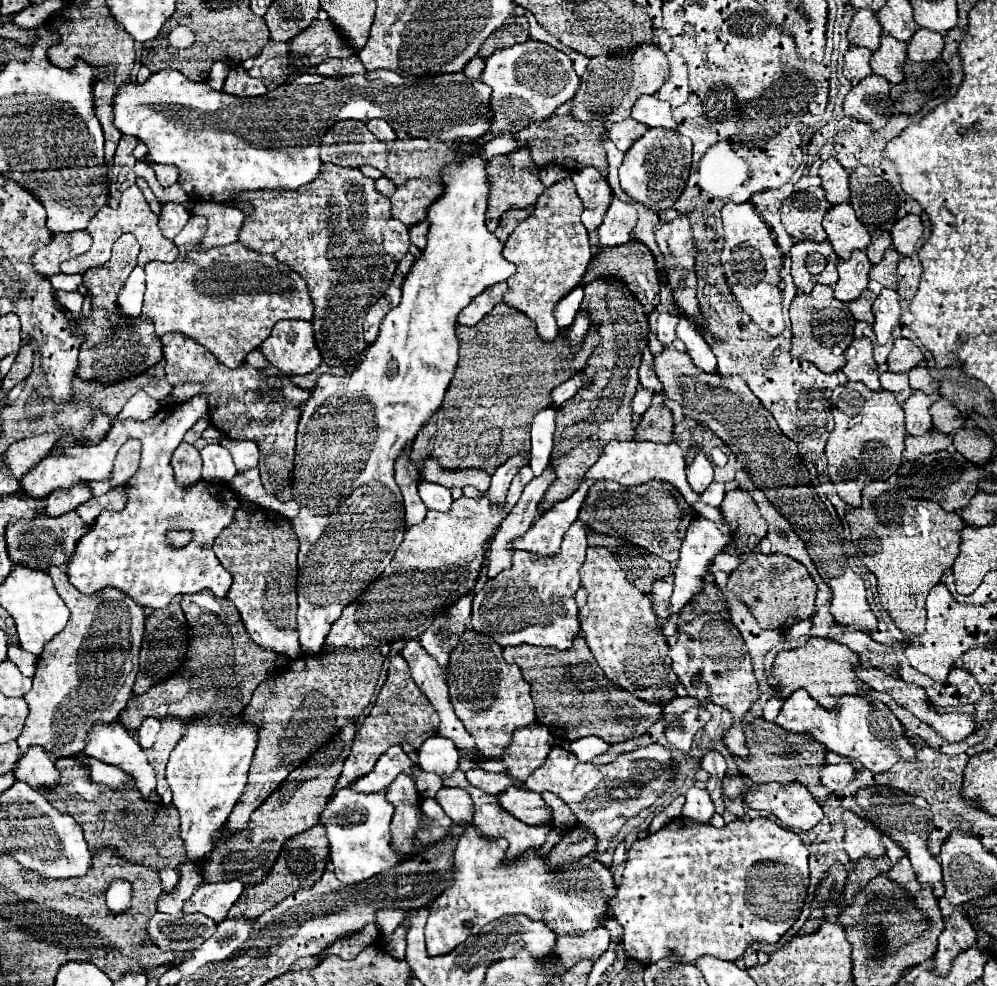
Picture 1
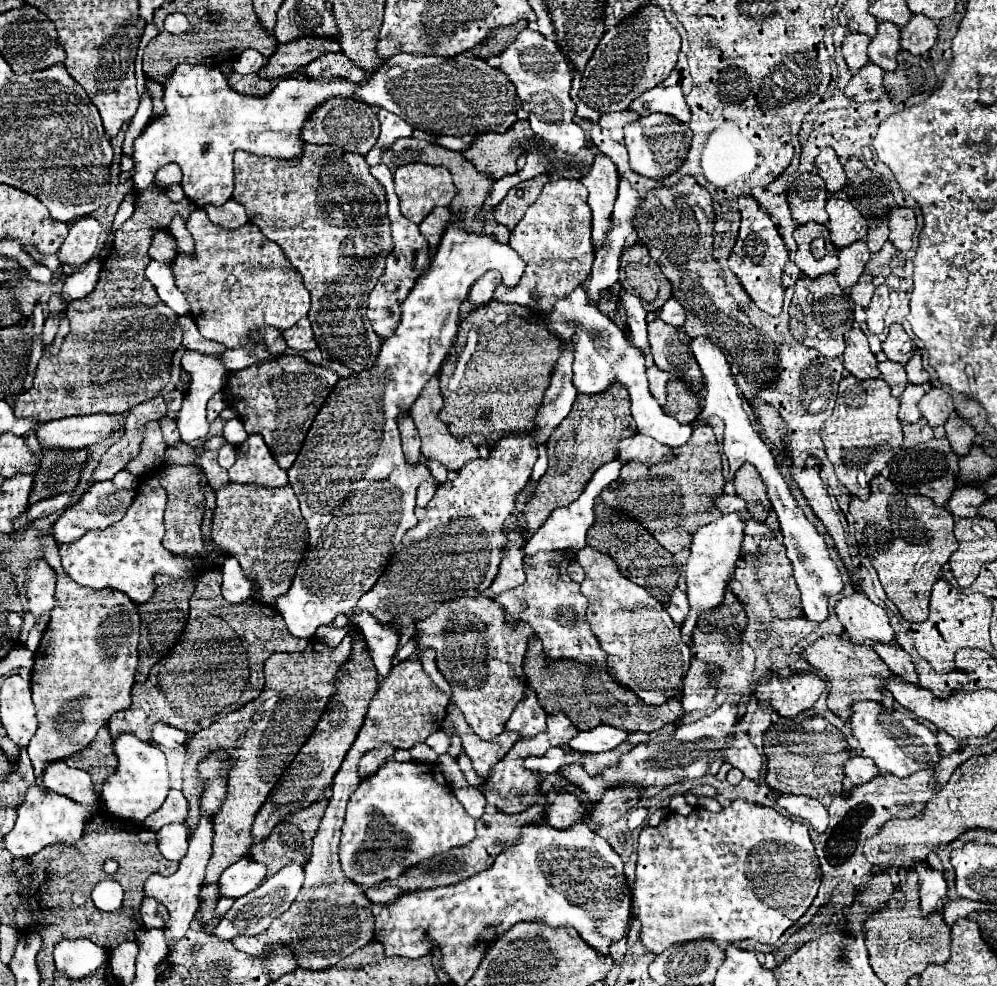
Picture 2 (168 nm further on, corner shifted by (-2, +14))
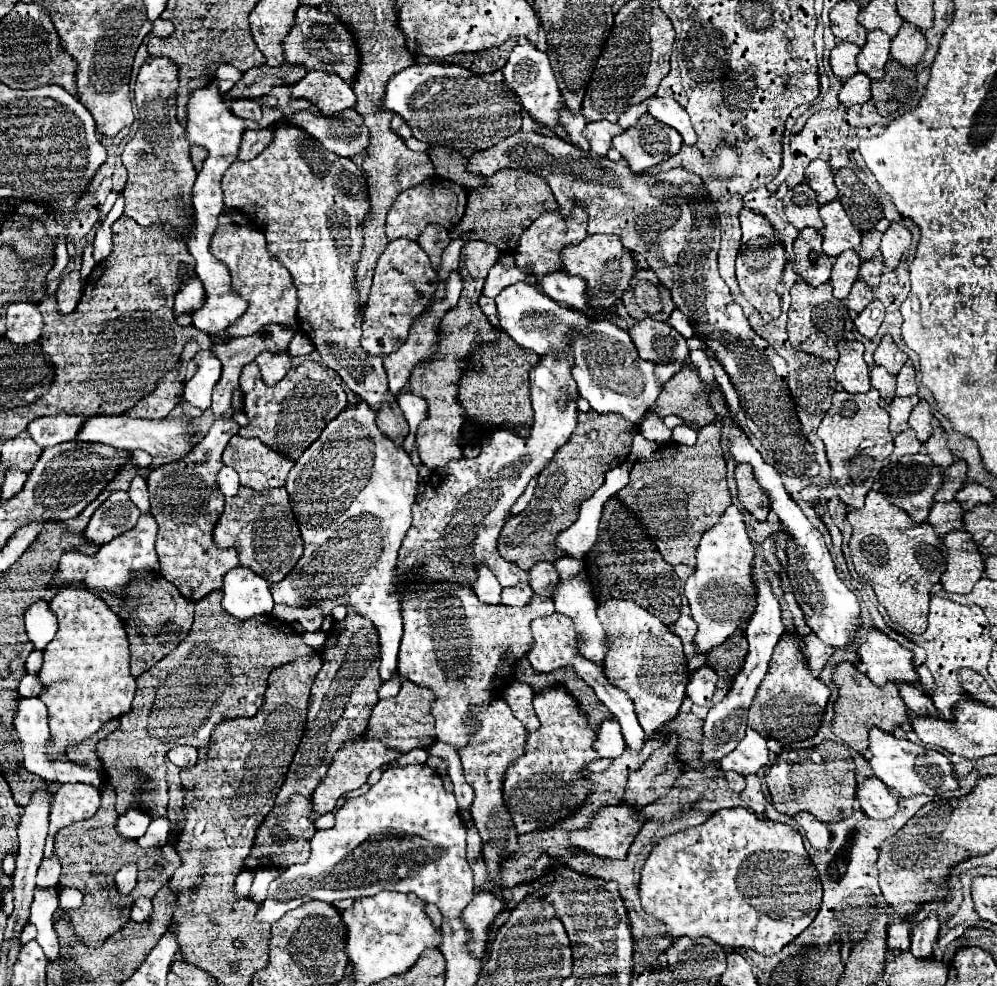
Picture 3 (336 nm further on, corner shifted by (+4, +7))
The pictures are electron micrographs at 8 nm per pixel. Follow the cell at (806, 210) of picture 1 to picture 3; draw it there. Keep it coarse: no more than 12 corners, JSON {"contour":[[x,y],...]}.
{"contour":[[799,183],[783,197],[789,223],[801,231],[823,227],[817,195]]}

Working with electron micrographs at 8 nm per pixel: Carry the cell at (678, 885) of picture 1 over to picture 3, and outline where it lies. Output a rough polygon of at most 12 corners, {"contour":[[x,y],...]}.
{"contour":[[743,807],[659,839],[645,913],[671,941],[743,947],[739,863],[807,855],[799,831]]}

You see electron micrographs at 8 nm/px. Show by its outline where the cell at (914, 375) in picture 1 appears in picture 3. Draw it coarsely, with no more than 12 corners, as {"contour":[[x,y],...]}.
{"contour":[[907,363],[897,373],[897,395],[917,393],[915,367]]}

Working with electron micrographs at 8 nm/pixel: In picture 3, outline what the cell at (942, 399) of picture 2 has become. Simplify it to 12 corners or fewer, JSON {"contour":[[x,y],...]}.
{"contour":[[919,401],[909,417],[919,441],[927,441],[939,421],[927,401]]}

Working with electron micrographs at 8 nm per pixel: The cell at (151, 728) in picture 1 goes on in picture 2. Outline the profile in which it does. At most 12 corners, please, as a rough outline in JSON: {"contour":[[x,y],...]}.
{"contour":[[157,724],[153,742],[165,748],[187,744],[187,732]]}

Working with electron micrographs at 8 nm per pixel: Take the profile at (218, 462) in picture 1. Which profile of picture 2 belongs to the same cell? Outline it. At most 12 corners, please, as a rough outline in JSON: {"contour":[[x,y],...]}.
{"contour":[[225,444],[219,450],[219,466],[231,468],[235,464],[235,448]]}

